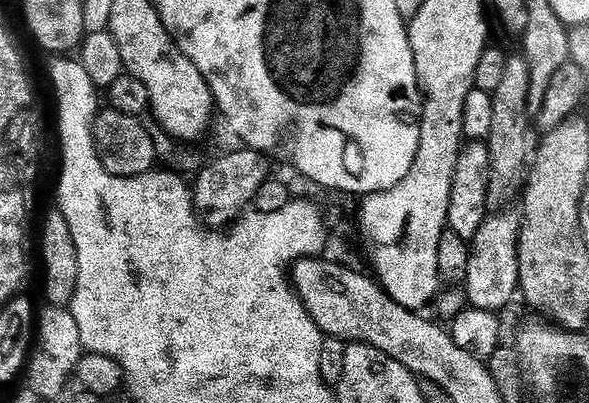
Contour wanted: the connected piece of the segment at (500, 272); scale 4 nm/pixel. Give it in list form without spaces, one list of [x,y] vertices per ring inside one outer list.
[[[491,215],[470,242],[466,291],[472,299],[471,307],[485,308],[487,312],[506,307],[518,296],[520,286],[520,220],[507,220],[504,216],[507,215]]]

